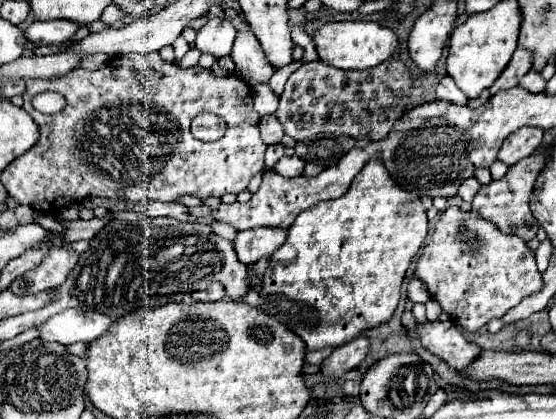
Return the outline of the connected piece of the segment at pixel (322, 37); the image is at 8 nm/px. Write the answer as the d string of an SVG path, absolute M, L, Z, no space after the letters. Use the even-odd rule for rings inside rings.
M329 21L313 33L319 61L337 69L367 69L389 59L397 47L397 35L375 21Z

